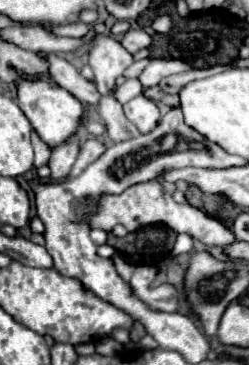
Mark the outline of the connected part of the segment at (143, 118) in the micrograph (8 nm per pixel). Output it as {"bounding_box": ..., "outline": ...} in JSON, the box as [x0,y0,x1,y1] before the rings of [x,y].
{"bounding_box":[124,95,160,133],"outline":[[[138,95],[132,101],[124,103],[124,115],[140,129],[140,133],[152,131],[160,119],[158,105],[144,95]]]}

